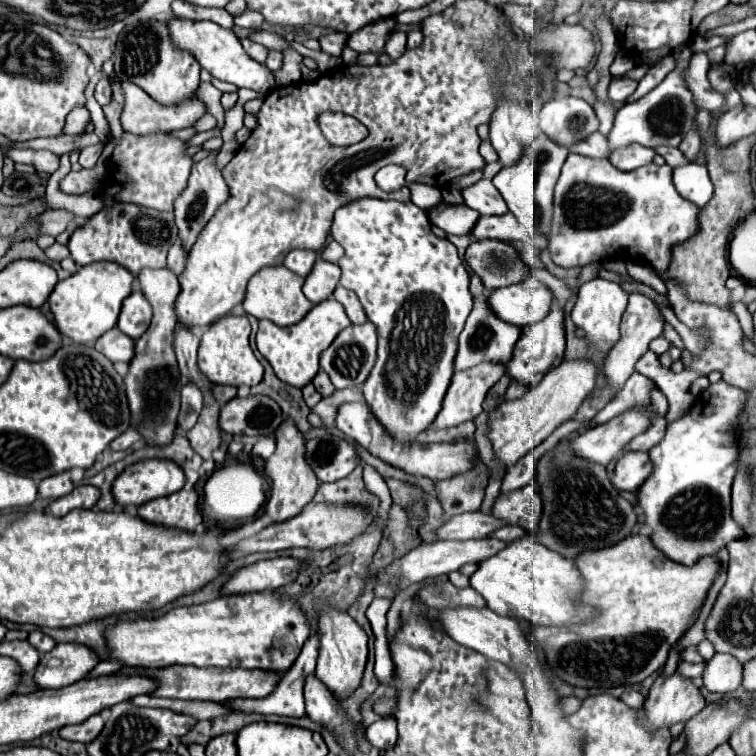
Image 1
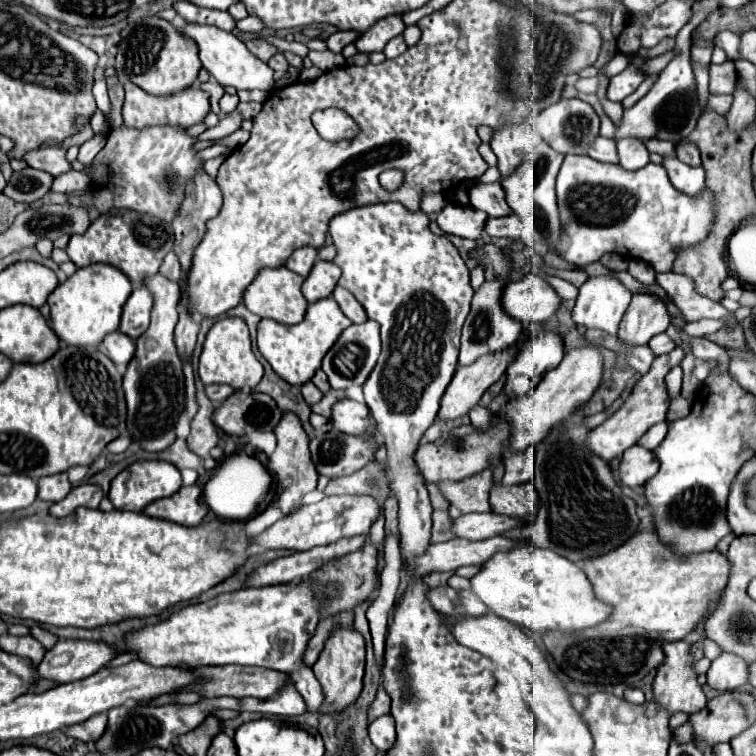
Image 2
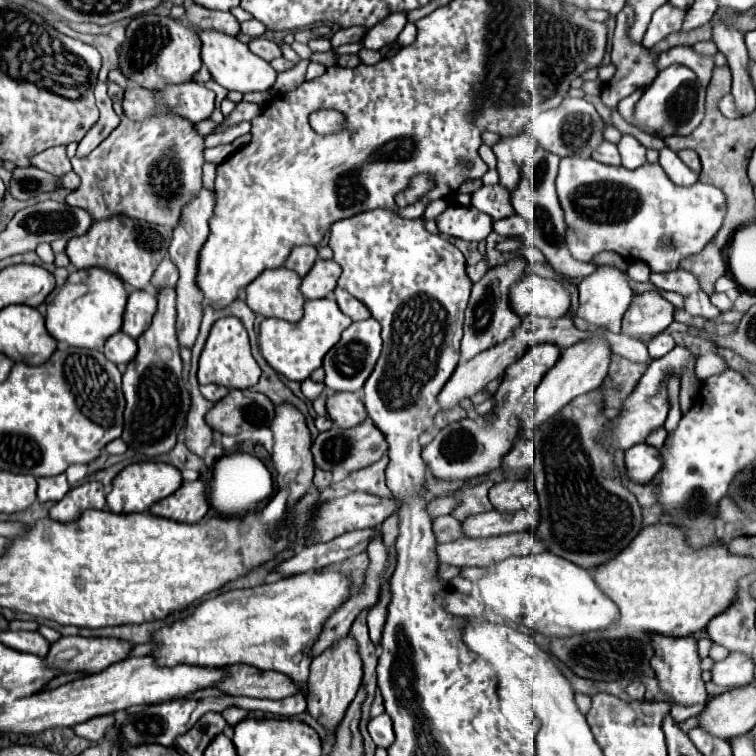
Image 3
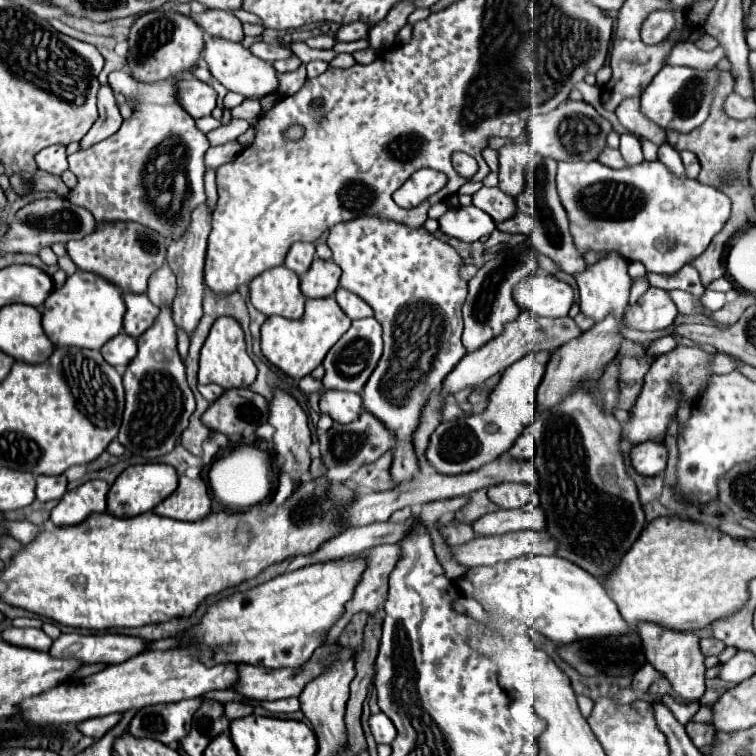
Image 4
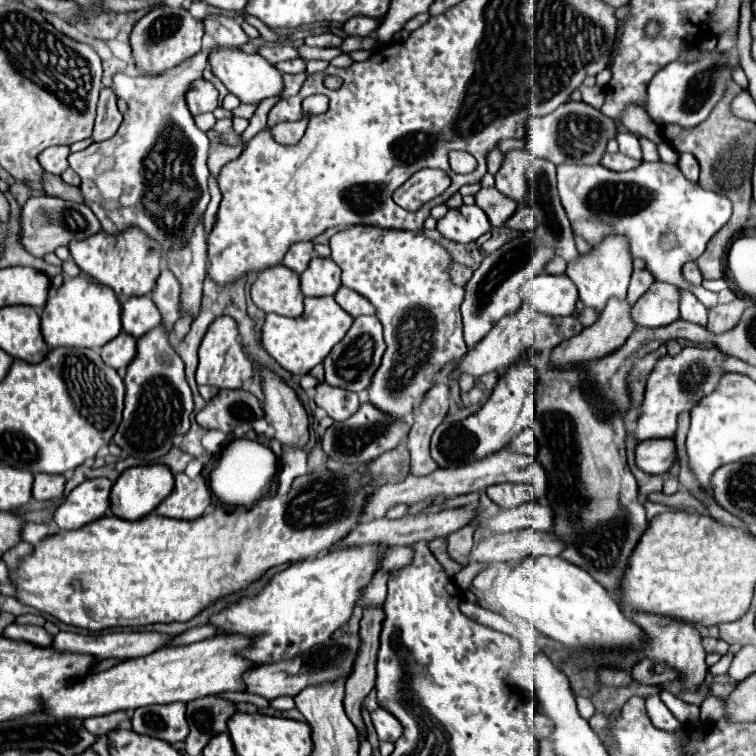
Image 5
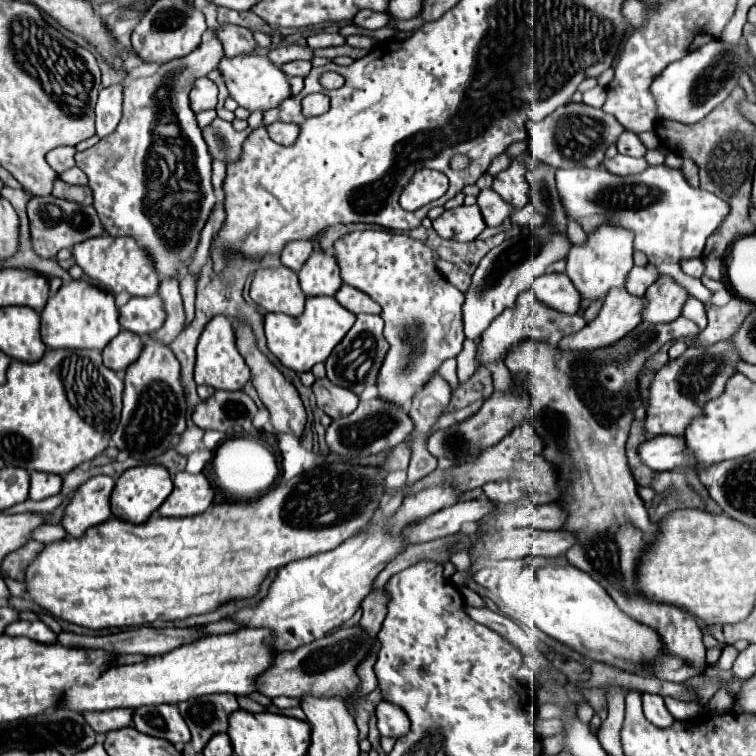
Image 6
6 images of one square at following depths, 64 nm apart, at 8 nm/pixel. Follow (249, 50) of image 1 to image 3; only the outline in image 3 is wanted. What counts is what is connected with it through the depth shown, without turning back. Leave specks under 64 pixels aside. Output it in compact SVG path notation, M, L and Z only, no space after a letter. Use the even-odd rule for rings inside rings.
M254 38L254 40L248 44L248 48L250 48L256 56L260 56L262 60L266 60L266 62L270 62L270 60L282 56L280 46L278 46L276 42L266 40L266 38Z

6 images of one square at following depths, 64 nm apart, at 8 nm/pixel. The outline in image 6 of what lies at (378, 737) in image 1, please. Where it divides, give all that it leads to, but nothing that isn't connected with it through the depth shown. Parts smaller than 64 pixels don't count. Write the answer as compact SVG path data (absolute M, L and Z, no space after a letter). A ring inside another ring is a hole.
M384 700L376 706L376 720L378 720L378 730L380 730L382 738L386 738L386 736L400 738L410 728L408 716L398 706L388 704Z

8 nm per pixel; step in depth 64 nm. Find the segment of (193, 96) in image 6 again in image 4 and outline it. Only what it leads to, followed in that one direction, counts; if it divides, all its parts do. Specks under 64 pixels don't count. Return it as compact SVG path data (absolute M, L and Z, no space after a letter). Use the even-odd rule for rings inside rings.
M192 78L192 80L180 80L176 84L176 90L178 90L176 98L178 98L180 106L194 120L210 116L210 112L216 108L216 92L208 84L200 82L196 78Z

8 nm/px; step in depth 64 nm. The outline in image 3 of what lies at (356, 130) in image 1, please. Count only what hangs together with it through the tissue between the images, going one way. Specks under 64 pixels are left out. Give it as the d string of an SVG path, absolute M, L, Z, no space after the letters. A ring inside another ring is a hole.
M316 110L310 114L310 124L318 134L336 134L344 126L344 116L336 110Z

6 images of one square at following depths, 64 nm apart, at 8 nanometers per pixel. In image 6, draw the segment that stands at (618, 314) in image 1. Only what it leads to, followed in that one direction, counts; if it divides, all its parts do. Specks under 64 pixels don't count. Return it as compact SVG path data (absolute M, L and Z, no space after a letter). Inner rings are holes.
M600 226L598 232L590 234L584 246L572 246L566 256L566 274L574 282L582 298L594 302L604 300L612 288L624 288L626 276L632 270L632 232L616 226Z

